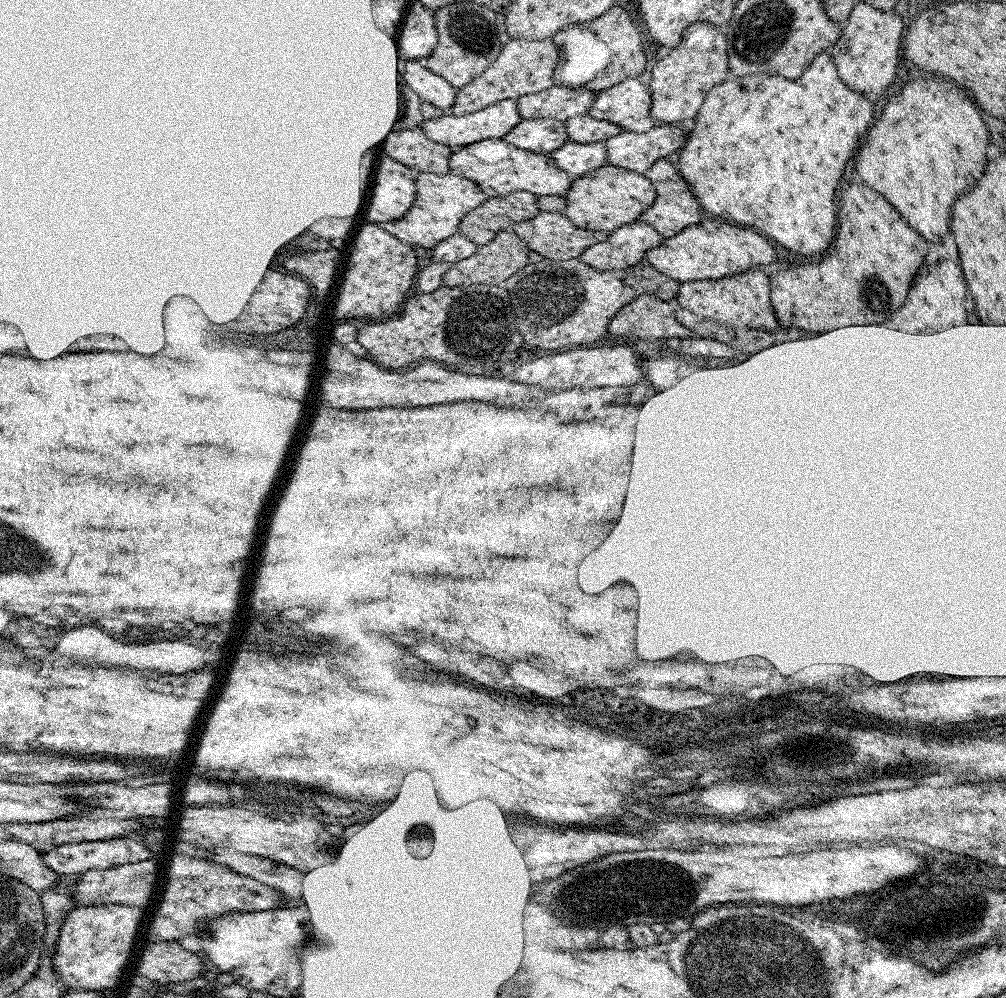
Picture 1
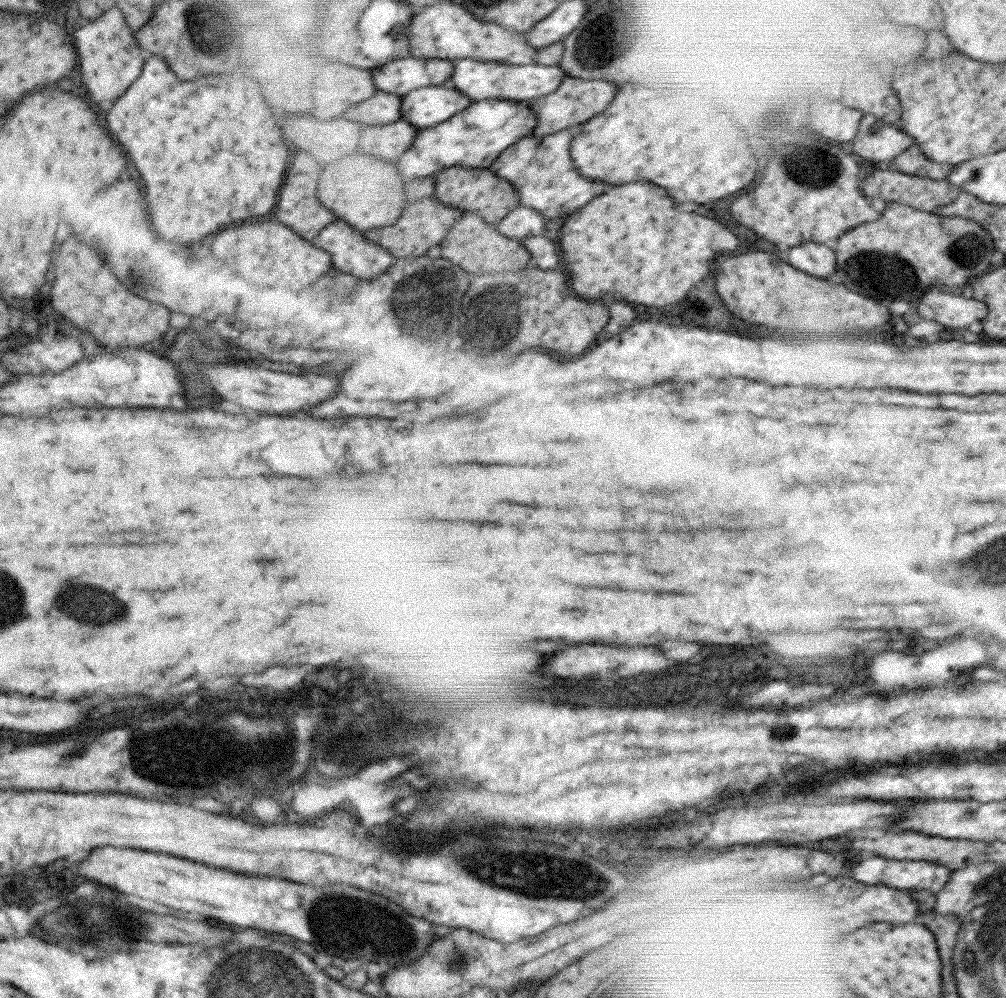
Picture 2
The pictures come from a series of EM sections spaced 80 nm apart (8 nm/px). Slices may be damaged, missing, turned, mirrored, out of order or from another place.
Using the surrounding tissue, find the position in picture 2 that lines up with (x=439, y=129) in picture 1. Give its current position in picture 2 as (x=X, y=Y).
(x=540, y=78)

